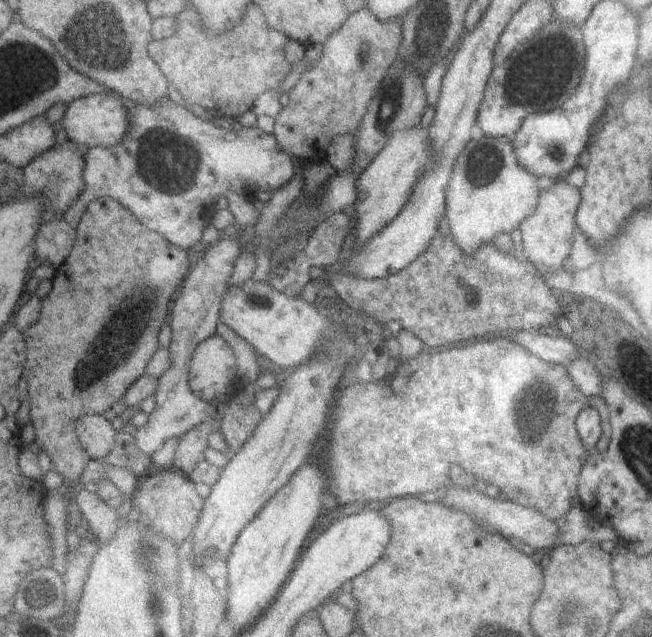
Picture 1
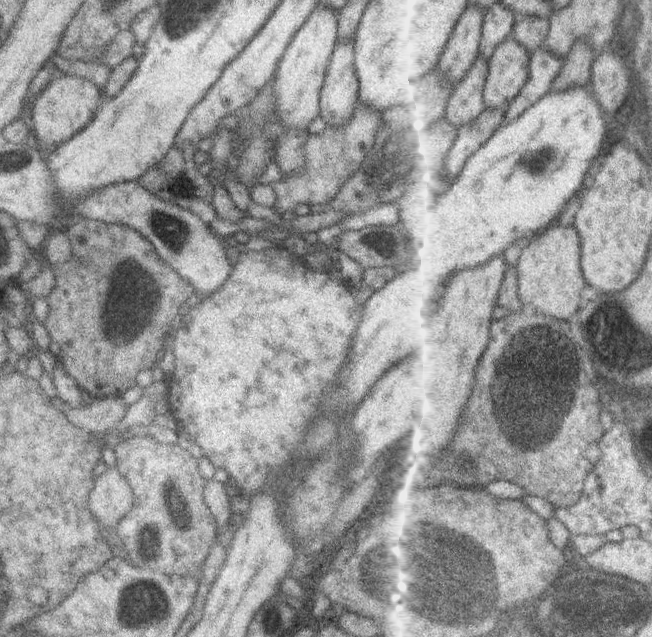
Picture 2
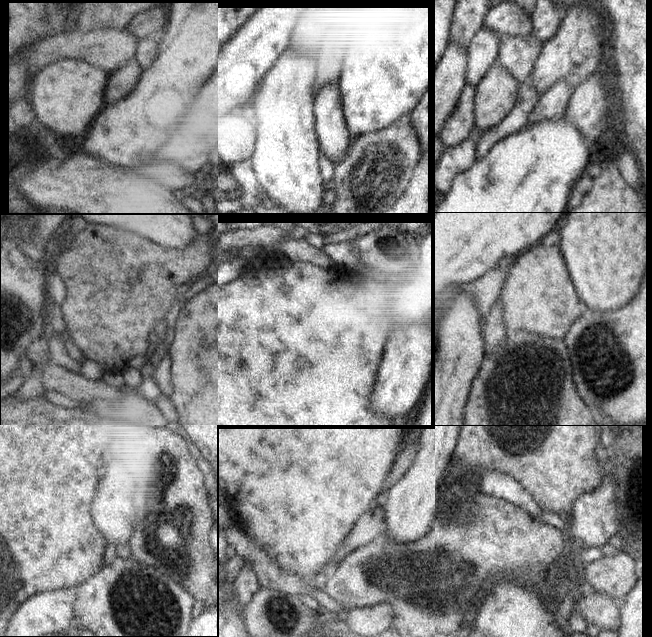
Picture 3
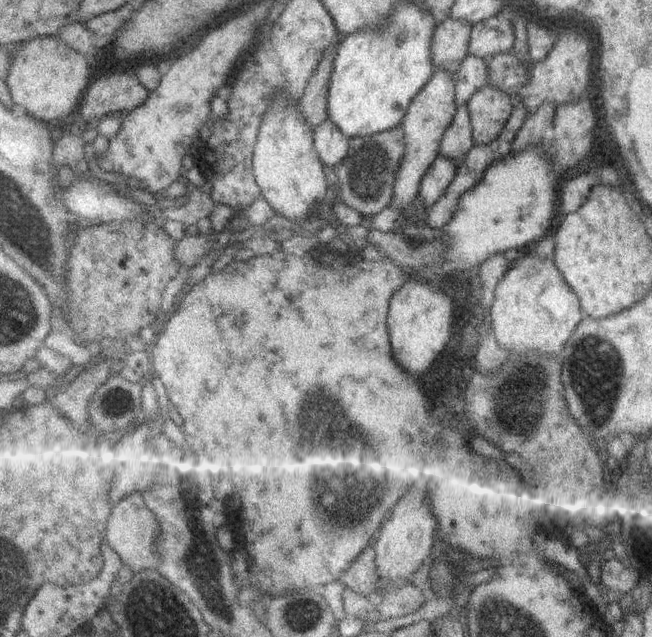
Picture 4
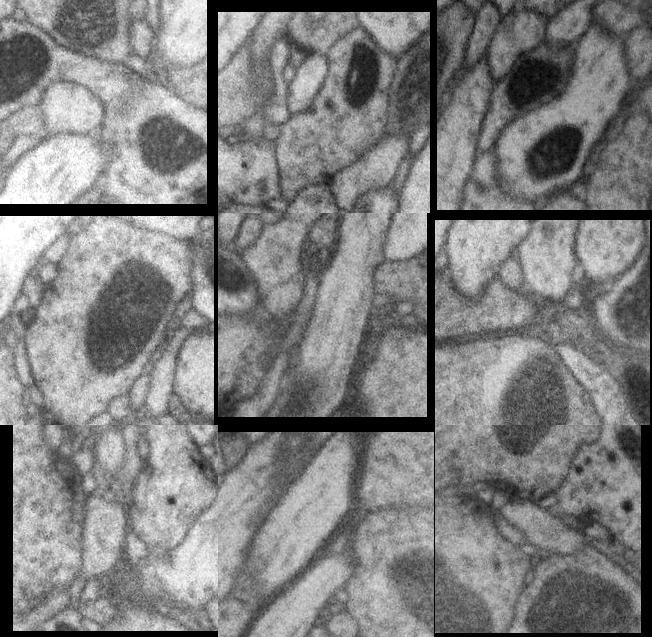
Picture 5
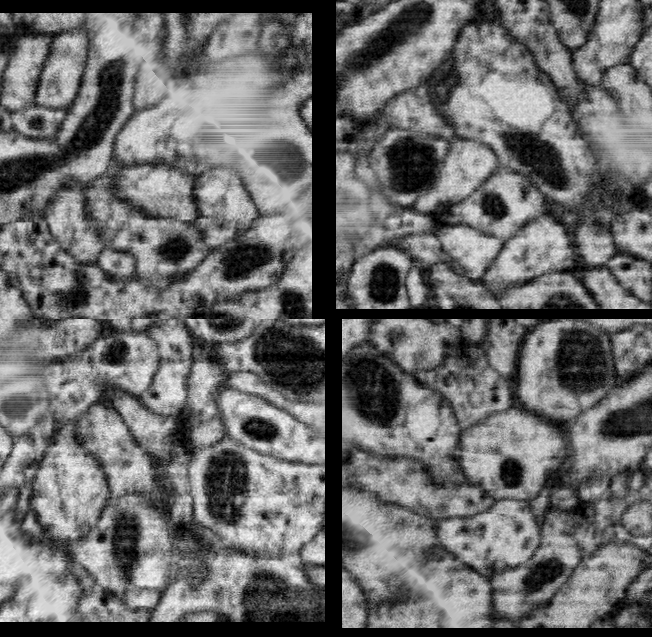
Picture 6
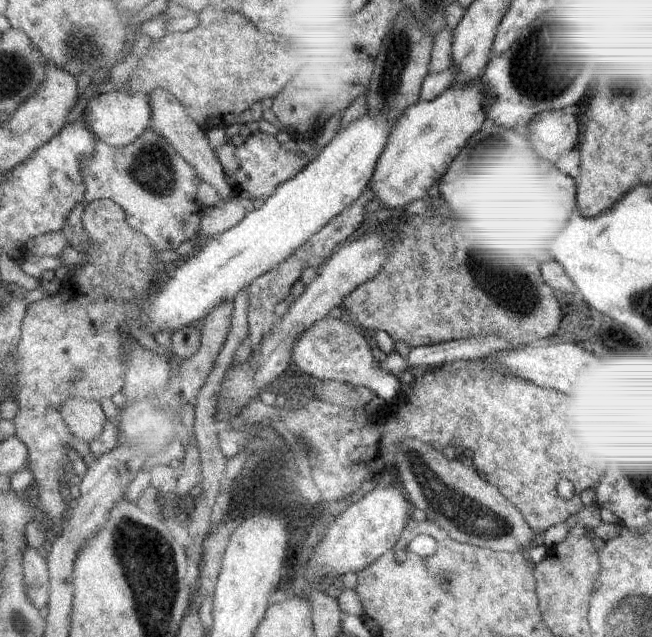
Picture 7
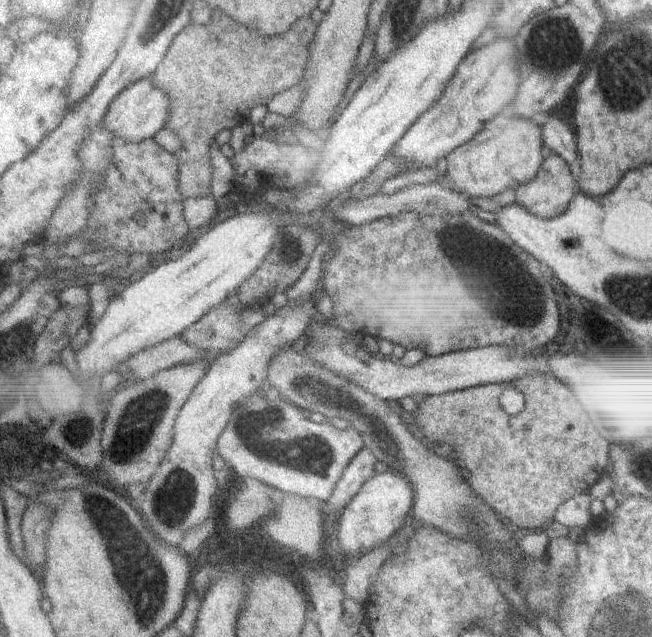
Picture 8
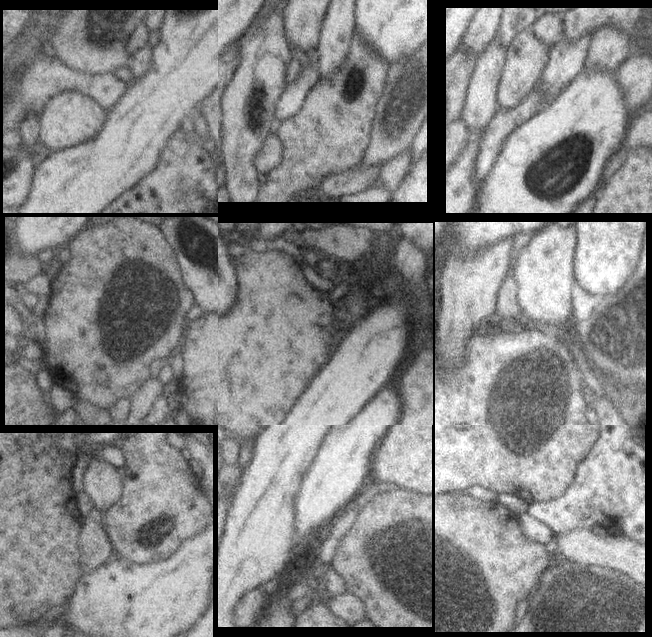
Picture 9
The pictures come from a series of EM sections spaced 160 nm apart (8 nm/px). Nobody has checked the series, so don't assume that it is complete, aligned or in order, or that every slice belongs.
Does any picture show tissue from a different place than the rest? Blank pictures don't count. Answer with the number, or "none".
6

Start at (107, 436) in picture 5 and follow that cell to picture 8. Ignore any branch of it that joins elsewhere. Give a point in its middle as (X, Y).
(59, 392)

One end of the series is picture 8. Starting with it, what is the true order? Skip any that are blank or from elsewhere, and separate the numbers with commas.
8, 7, 1, 5, 9, 2, 3, 4

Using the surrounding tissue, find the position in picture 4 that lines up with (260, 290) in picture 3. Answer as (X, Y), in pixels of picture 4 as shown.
(256, 279)

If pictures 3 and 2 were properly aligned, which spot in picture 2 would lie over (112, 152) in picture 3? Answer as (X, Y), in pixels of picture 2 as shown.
(104, 157)

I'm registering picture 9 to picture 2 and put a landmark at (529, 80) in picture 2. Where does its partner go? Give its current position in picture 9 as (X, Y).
(540, 96)

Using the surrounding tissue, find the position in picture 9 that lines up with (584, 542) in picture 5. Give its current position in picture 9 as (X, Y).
(588, 542)

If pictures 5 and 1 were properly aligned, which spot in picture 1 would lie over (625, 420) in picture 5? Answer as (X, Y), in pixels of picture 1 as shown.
(628, 413)

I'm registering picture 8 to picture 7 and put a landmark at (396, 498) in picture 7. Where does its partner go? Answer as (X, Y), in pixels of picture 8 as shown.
(396, 498)

